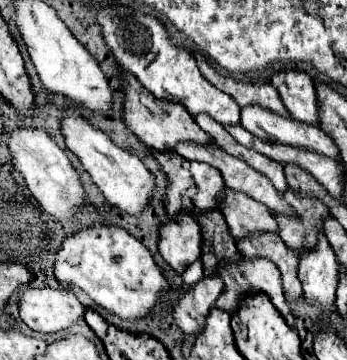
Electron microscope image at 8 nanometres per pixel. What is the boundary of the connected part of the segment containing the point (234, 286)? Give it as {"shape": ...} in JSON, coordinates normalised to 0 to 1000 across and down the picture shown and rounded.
{"shape":[[[709,719],[703,731],[651,731],[628,769],[651,786],[651,808],[622,831],[622,853],[646,864],[680,864],[686,836],[709,814],[761,808],[784,847],[813,869],[813,881],[847,908],[847,881],[836,853],[824,847],[824,825],[813,808],[807,753],[772,719]]]}

